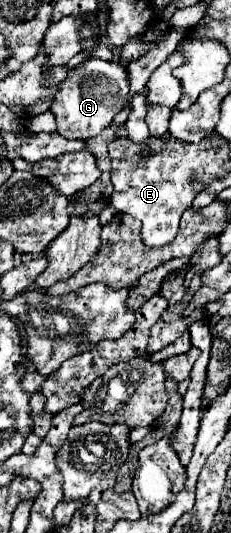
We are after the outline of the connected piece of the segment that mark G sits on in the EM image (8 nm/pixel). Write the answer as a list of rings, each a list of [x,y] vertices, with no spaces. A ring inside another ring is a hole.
[[[89,58],[87,62],[69,70],[67,78],[59,84],[51,112],[57,118],[57,132],[65,138],[87,140],[107,128],[113,116],[125,106],[129,94],[127,70],[117,62],[105,62],[101,58]]]

